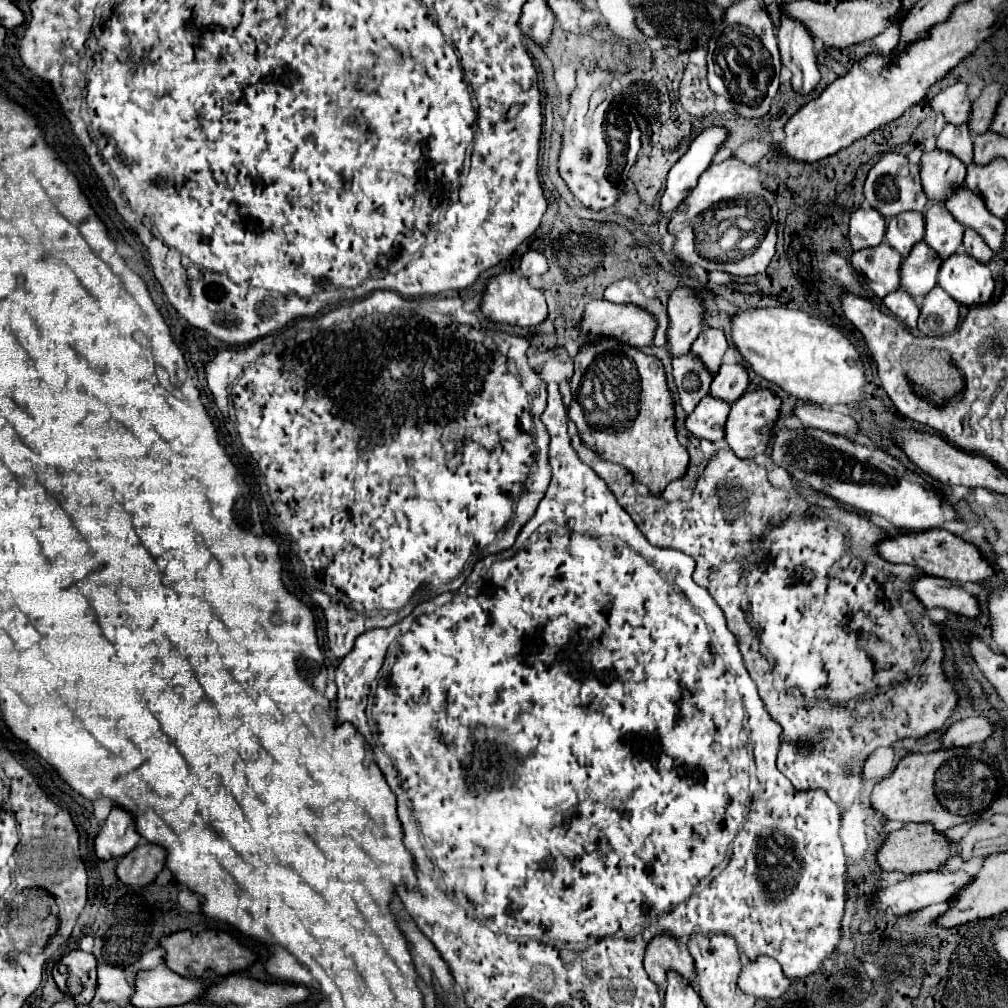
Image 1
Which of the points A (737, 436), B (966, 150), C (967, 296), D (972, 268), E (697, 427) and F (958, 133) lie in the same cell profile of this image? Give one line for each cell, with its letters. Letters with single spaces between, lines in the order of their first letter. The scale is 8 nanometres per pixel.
A
B F
C D
E

